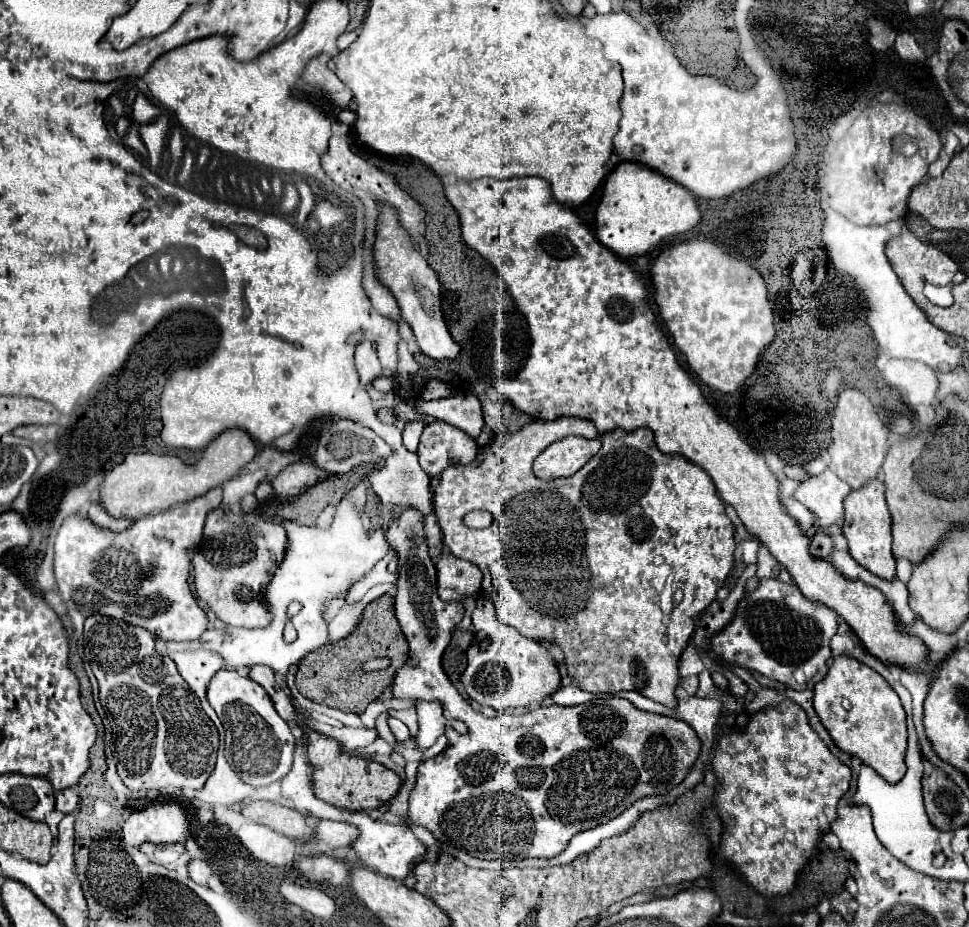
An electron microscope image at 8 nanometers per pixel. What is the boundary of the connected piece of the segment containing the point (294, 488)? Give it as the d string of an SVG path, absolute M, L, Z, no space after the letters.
M295 462L291 466L287 466L285 470L281 470L273 480L271 480L271 486L275 490L275 494L281 498L281 500L287 500L287 498L295 498L299 496L305 488L309 488L311 484L315 484L317 480L321 480L325 474L329 474L327 470L321 470L309 462Z

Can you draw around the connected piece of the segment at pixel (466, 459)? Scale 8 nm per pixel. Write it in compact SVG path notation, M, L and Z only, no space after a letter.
M431 422L423 428L419 444L419 464L433 478L455 464L469 464L477 456L477 442L455 426Z

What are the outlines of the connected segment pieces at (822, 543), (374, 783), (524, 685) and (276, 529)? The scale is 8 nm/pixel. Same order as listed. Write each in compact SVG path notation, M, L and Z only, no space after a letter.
M817 532L813 538L811 538L811 554L815 558L827 558L833 550L833 542L827 534L823 532Z
M311 732L309 736L309 758L315 766L313 786L317 798L325 800L327 804L345 808L345 810L373 810L387 804L401 788L401 778L379 762L371 762L365 758L343 754L335 740L325 736L317 736Z
M479 598L477 606L473 610L473 626L475 626L475 638L473 644L467 650L467 668L461 676L461 682L465 686L465 692L469 694L471 700L479 702L481 706L491 706L497 712L505 712L507 708L527 708L535 702L541 702L545 696L551 696L561 682L561 674L559 668L553 664L547 648L531 638L521 636L515 628L503 624L497 614L495 614L495 606L491 604L489 598Z
M223 508L213 510L207 516L203 540L191 560L199 598L227 626L265 626L271 620L271 614L265 604L263 592L267 576L271 576L271 570L281 562L285 554L285 542L287 538L283 526L261 520L257 510L243 516L237 516Z

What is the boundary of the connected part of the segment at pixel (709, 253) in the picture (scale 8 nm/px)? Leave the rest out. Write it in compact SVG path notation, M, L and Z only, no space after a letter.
M691 238L691 240L685 240L685 242L679 242L679 244L673 244L669 248L665 248L653 262L651 266L651 282L655 286L655 302L659 306L659 318L665 322L671 338L673 338L673 344L687 356L687 364L689 368L701 378L701 382L705 382L707 386L723 392L723 394L737 394L741 390L741 386L745 384L745 380L755 372L765 348L775 340L775 324L773 324L773 308L771 308L771 302L767 298L767 288L765 288L765 280L763 276L745 260L737 260L733 256L729 256L725 250L721 250L717 244L709 242L707 238Z

